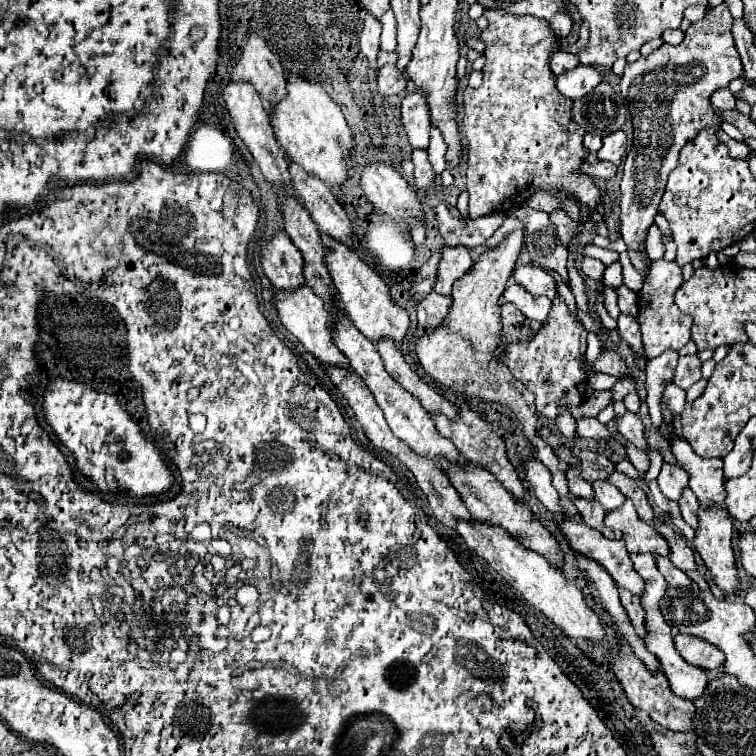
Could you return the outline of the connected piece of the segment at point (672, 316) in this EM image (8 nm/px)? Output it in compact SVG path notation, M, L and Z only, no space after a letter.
M664 310L664 322L654 322L654 326L642 326L644 358L656 358L664 350L680 350L690 340L690 316L680 316L674 310Z

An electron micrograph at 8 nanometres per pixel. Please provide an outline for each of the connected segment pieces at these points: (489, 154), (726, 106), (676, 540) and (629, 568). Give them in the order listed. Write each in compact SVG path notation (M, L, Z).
M484 10L484 16L486 16L488 22L490 22L490 26L488 26L486 30L482 30L482 42L486 44L486 50L484 50L486 64L484 64L484 68L482 68L484 82L482 82L482 86L476 88L476 90L472 90L472 88L470 88L470 90L464 90L462 132L464 132L466 142L468 142L468 170L466 170L466 178L468 178L466 188L468 188L468 192L470 192L468 216L470 216L470 220L476 220L476 218L482 218L482 216L486 216L486 214L506 212L506 210L512 210L512 208L518 208L518 206L526 204L526 202L534 196L534 192L538 192L538 190L548 190L548 192L552 192L560 202L574 200L574 202L580 206L580 218L578 218L578 220L572 220L572 218L568 216L568 212L562 210L562 208L556 208L556 210L550 212L550 220L556 224L558 236L560 236L562 244L568 248L568 246L578 238L580 230L590 222L590 214L596 212L596 206L598 206L598 202L600 202L600 198L602 198L602 192L600 192L600 188L594 184L594 180L592 180L588 174L582 174L582 170L580 170L580 166L586 162L586 156L590 154L590 152L586 152L586 146L582 144L582 138L584 138L586 132L584 132L582 128L578 128L578 124L574 124L574 120L572 120L572 116L570 116L572 100L566 98L566 96L562 96L562 94L558 92L558 88L556 88L556 76L550 72L550 54L554 54L554 52L560 50L560 48L558 48L558 46L560 46L560 38L554 36L550 24L548 24L546 20L542 20L542 18L534 18L534 16L514 16L514 14L504 14L504 12L498 12L498 10Z
M722 88L722 90L714 92L714 96L710 100L718 110L734 110L736 108L736 98L728 88Z
M656 524L656 530L668 540L668 546L670 546L670 560L676 568L680 568L682 572L696 572L696 560L694 560L694 550L686 544L686 540L672 528L672 526L666 526L666 524Z
M564 520L558 528L572 542L572 548L576 552L598 560L618 586L630 590L636 596L642 596L646 582L642 580L642 576L638 576L638 572L634 572L634 566L630 564L630 552L626 552L622 540L608 540L598 530L582 522Z

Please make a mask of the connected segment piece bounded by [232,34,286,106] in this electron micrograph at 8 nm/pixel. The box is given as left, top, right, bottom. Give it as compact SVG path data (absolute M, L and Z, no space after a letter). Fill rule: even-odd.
M258 34L248 36L242 58L232 72L232 82L238 80L252 84L268 106L278 104L286 94L286 72Z

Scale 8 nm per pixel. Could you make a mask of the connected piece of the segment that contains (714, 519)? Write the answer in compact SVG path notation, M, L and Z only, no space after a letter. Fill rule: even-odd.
M700 506L698 508L698 528L696 528L696 536L694 536L694 548L702 556L706 568L714 576L714 582L718 584L720 590L724 590L724 594L732 594L738 590L738 572L734 566L734 550L732 550L730 542L732 542L732 518L730 518L730 514L718 506L710 506L710 508Z

